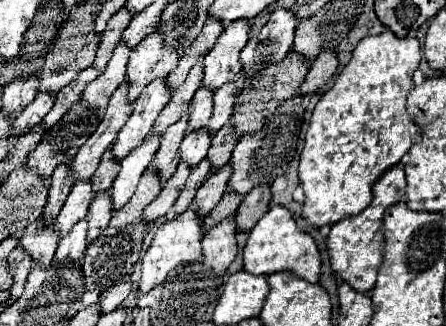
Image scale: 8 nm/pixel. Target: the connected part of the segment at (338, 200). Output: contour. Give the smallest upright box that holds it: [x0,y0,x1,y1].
[298,30,420,228]

